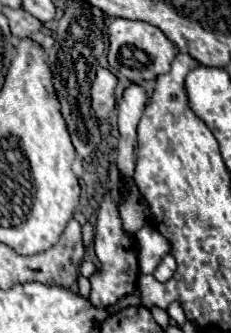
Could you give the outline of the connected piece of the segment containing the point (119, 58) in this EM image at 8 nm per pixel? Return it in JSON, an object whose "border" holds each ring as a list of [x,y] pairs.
{"border":[[[112,19],[108,25],[110,33],[110,51],[108,51],[108,65],[112,71],[126,75],[134,83],[154,81],[158,75],[170,71],[170,63],[178,55],[176,45],[154,25],[144,21],[130,21],[130,19]]]}

